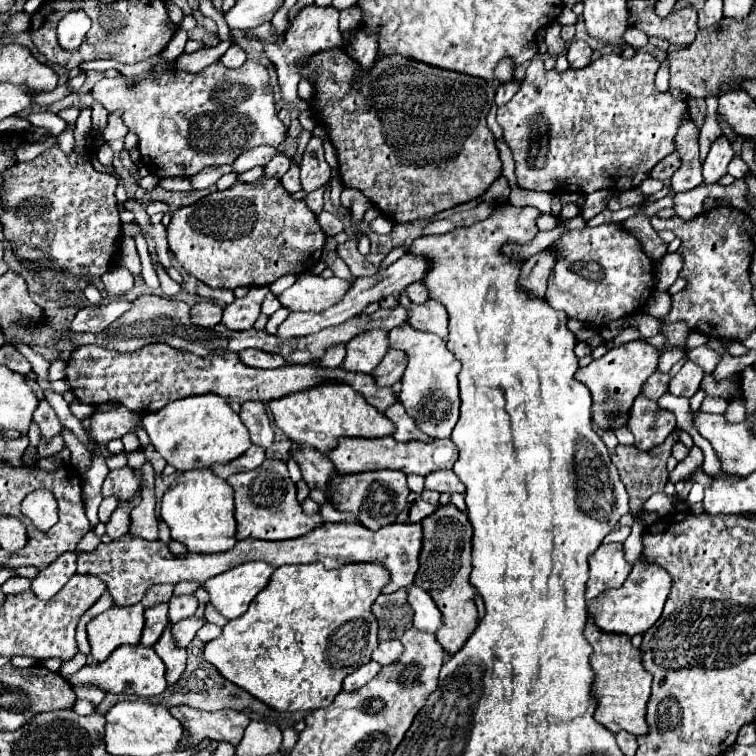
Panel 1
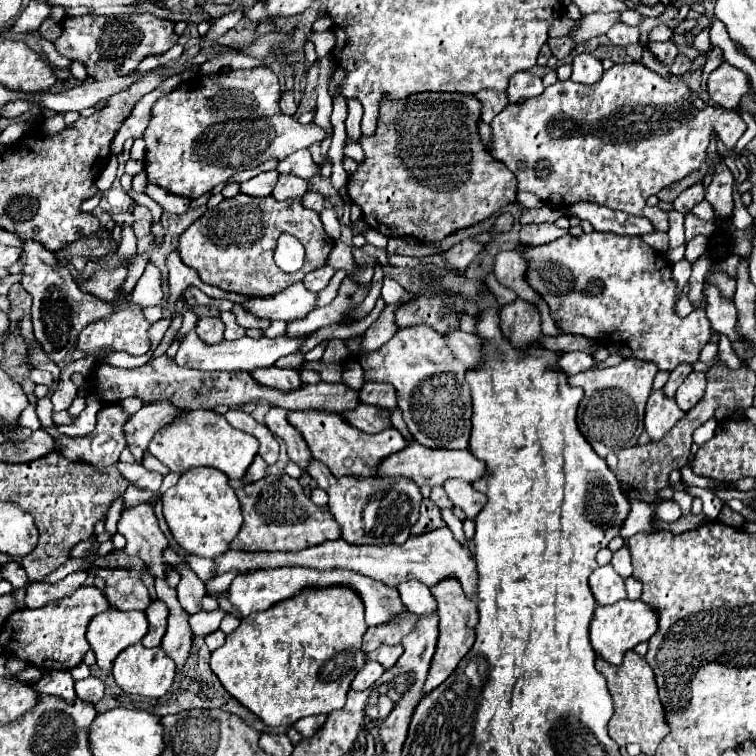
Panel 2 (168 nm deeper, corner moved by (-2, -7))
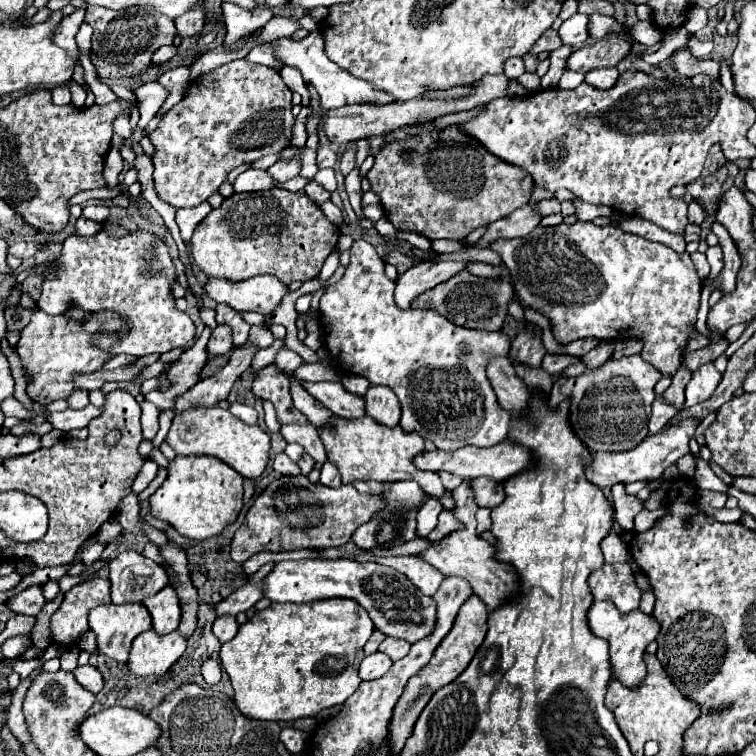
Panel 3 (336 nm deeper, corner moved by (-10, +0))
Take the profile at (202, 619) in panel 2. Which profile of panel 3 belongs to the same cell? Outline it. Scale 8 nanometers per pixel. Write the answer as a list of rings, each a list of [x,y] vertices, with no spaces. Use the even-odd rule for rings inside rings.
[[[260,582],[244,584],[236,592],[232,592],[228,598],[214,604],[214,610],[216,610],[216,616],[236,616],[238,612],[246,612],[248,608],[252,608],[260,598],[262,598]]]

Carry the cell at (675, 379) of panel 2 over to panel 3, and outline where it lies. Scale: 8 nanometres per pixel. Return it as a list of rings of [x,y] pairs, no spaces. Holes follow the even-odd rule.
[[[728,340],[710,344],[710,346],[702,348],[702,350],[694,350],[692,354],[686,354],[686,356],[684,356],[684,366],[686,366],[686,370],[694,372],[694,370],[698,370],[698,368],[704,366],[704,364],[714,362],[726,348],[728,348]]]

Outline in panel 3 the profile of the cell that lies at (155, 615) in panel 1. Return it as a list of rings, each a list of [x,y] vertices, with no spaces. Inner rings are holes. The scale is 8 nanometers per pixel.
[[[164,586],[156,596],[146,598],[142,604],[148,608],[152,616],[152,628],[158,634],[168,634],[178,628],[180,602],[172,586]]]

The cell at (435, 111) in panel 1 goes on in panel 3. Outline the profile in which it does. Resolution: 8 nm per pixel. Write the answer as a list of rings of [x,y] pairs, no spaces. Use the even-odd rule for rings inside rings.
[[[432,120],[408,128],[414,128],[416,134],[386,142],[374,154],[376,162],[366,174],[372,192],[380,198],[384,216],[398,230],[410,230],[428,240],[462,240],[478,226],[500,220],[528,204],[534,188],[532,176],[518,166],[494,158],[486,146],[456,124],[438,130]]]

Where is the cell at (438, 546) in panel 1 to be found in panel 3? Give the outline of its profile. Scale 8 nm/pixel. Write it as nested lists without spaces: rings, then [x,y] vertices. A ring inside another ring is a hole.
[[[472,594],[472,598],[468,598],[468,602],[464,602],[464,606],[460,608],[456,622],[452,626],[452,630],[448,632],[448,636],[440,642],[440,646],[436,648],[432,660],[416,674],[416,678],[412,678],[402,694],[402,698],[398,700],[396,708],[394,708],[394,716],[390,722],[390,746],[392,746],[392,754],[398,754],[406,742],[406,738],[412,732],[412,726],[416,722],[416,718],[420,716],[420,712],[424,710],[424,706],[428,704],[428,700],[432,698],[432,694],[442,688],[444,684],[450,684],[460,672],[464,672],[464,668],[470,664],[472,656],[476,654],[478,646],[482,644],[484,636],[486,636],[486,618],[488,618],[488,608],[484,606],[484,602],[480,602],[478,596]]]

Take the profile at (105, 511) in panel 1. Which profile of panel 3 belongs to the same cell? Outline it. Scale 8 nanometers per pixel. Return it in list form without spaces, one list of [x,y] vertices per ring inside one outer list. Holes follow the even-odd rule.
[[[100,542],[88,544],[88,546],[84,548],[84,554],[82,554],[82,562],[86,562],[86,564],[92,564],[92,562],[96,562],[96,560],[100,558],[102,550],[104,550],[104,544],[100,544]]]

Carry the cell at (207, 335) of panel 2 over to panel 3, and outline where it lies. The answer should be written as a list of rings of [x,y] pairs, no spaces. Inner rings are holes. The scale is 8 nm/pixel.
[[[216,326],[212,330],[212,336],[208,340],[208,352],[222,356],[226,352],[230,352],[234,348],[232,344],[232,330],[228,330],[228,326]]]

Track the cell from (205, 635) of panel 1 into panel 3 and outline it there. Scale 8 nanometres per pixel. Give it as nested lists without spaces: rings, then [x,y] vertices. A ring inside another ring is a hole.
[[[232,616],[216,618],[212,630],[214,630],[214,634],[216,634],[216,638],[218,638],[220,642],[226,642],[226,640],[230,640],[230,638],[236,634],[236,630],[238,630],[238,622],[236,622]]]

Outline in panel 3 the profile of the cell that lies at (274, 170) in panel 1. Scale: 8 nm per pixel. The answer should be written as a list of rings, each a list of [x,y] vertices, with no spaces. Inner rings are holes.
[[[246,170],[234,182],[234,192],[260,192],[274,186],[272,176],[266,170]]]

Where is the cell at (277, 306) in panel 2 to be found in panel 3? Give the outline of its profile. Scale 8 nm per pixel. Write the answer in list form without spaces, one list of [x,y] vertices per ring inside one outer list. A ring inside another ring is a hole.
[[[268,274],[242,282],[210,278],[206,292],[214,302],[224,302],[238,312],[258,312],[268,318],[288,294],[288,286]]]

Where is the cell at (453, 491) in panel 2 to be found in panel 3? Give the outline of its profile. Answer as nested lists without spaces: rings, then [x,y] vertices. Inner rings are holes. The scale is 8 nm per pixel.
[[[476,478],[476,480],[472,480],[472,492],[476,496],[478,506],[494,508],[504,500],[502,484],[492,480],[492,478]]]

